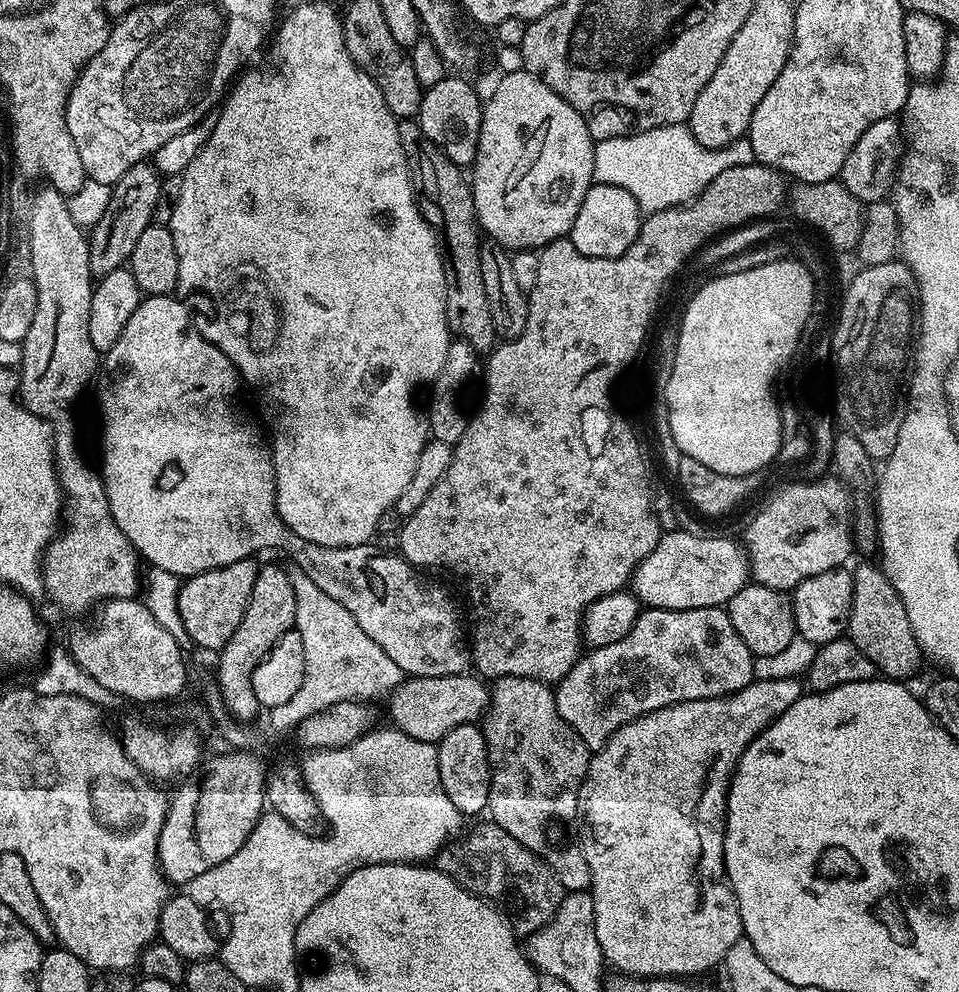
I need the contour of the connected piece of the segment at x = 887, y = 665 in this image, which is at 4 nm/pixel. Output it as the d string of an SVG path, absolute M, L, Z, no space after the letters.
M879 563L860 564L852 572L852 605L846 636L862 650L862 654L866 654L866 658L870 658L870 662L874 662L881 677L908 682L920 668L920 644L914 638L910 618L906 618L906 606L902 606L898 590L894 590Z

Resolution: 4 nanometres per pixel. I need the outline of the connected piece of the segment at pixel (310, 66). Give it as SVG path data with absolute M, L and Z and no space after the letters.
M300 4L283 20L284 17L274 32L276 45L272 48L272 56L276 59L276 72L267 76L264 72L245 71L235 81L219 109L220 117L212 124L206 146L198 150L194 162L190 162L181 175L181 193L172 207L170 225L178 250L176 292L197 313L208 308L208 321L199 325L201 334L230 358L239 379L256 391L272 423L270 447L280 520L299 537L320 547L358 547L373 539L384 513L395 509L402 490L406 490L410 478L414 478L418 454L422 454L430 439L428 421L425 413L416 409L412 391L416 384L431 381L439 374L448 353L450 333L446 318L444 257L433 225L431 228L424 221L427 220L425 213L420 210L412 177L408 175L408 159L402 150L398 117L386 106L382 90L378 90L376 83L357 66L354 58L350 58L341 13L328 4Z

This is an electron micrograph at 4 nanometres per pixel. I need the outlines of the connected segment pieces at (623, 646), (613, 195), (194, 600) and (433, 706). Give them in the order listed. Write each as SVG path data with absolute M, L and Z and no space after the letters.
M648 608L641 611L626 638L585 651L575 666L555 685L558 714L586 742L589 750L599 750L614 733L631 720L662 710L671 704L691 700L709 700L729 696L751 684L753 654L738 638L738 630L730 622L727 611L718 608L691 608L690 610L666 610Z
M593 183L588 189L586 198L582 198L582 206L578 206L570 239L584 256L594 258L623 256L627 248L638 238L641 223L642 213L638 202L634 202L634 194L626 194L622 186Z
M252 558L230 562L230 566L199 572L198 575L189 576L181 583L178 610L182 626L186 626L186 634L190 634L197 649L205 648L206 651L216 654L226 646L226 642L230 642L230 634L238 630L242 614L246 614L250 590L254 590L254 580L258 571L256 562Z
M476 674L411 677L397 686L396 691L391 693L388 702L388 712L392 715L393 720L391 723L399 731L415 740L436 744L446 734L450 734L450 730L454 730L454 726L475 724L487 713L490 703L490 688Z

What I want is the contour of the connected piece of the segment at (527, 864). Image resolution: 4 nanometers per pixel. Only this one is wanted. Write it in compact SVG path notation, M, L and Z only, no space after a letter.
M491 822L470 828L467 829L468 837L466 832L459 842L449 843L440 849L439 867L470 894L497 908L517 937L535 937L536 932L545 928L560 909L566 895L564 887L546 861L522 846L522 842L510 838L506 830Z

